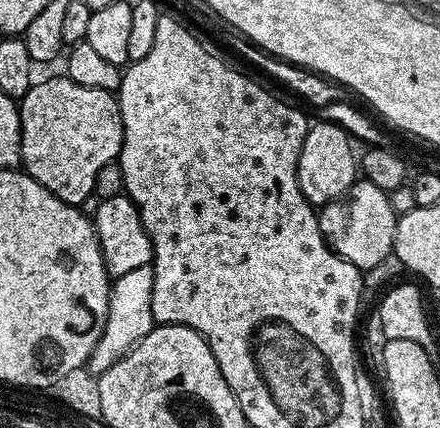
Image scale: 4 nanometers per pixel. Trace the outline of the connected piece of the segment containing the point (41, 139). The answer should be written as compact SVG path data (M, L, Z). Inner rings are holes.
M59 75L48 81L36 80L18 102L18 106L21 123L19 160L22 172L29 174L34 181L41 183L41 187L65 203L79 207L84 204L82 201L92 200L101 167L118 162L123 146L123 120L118 96L97 87L81 87L81 83L73 83L67 76Z

